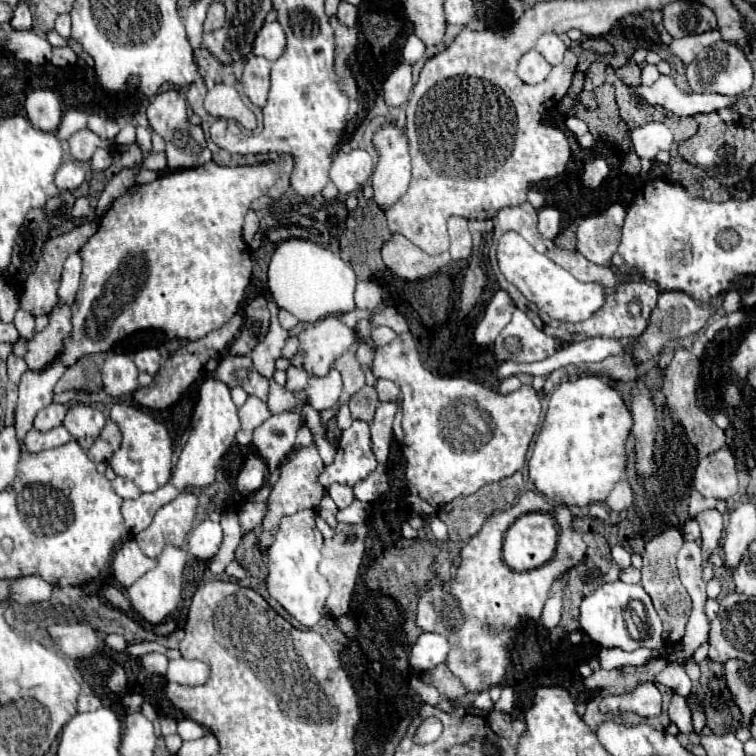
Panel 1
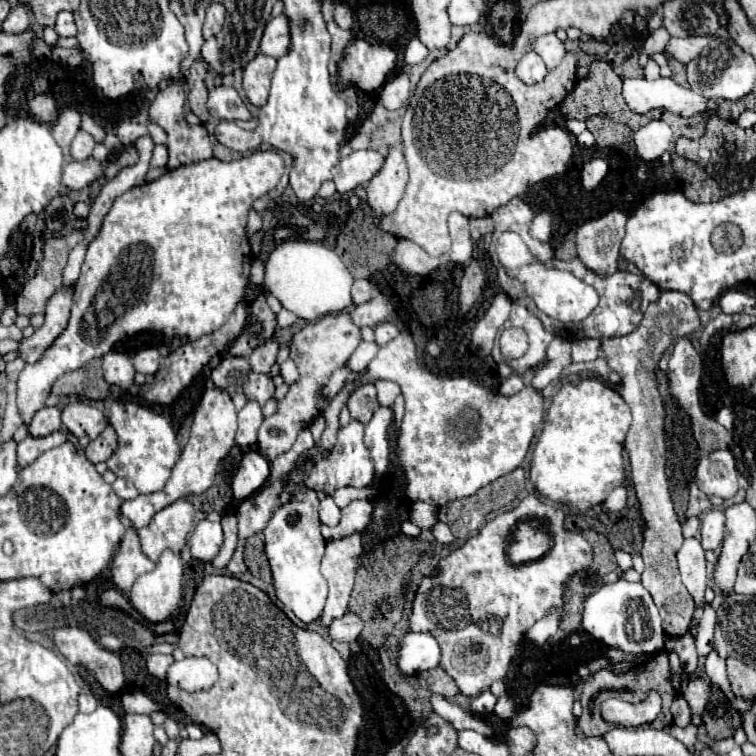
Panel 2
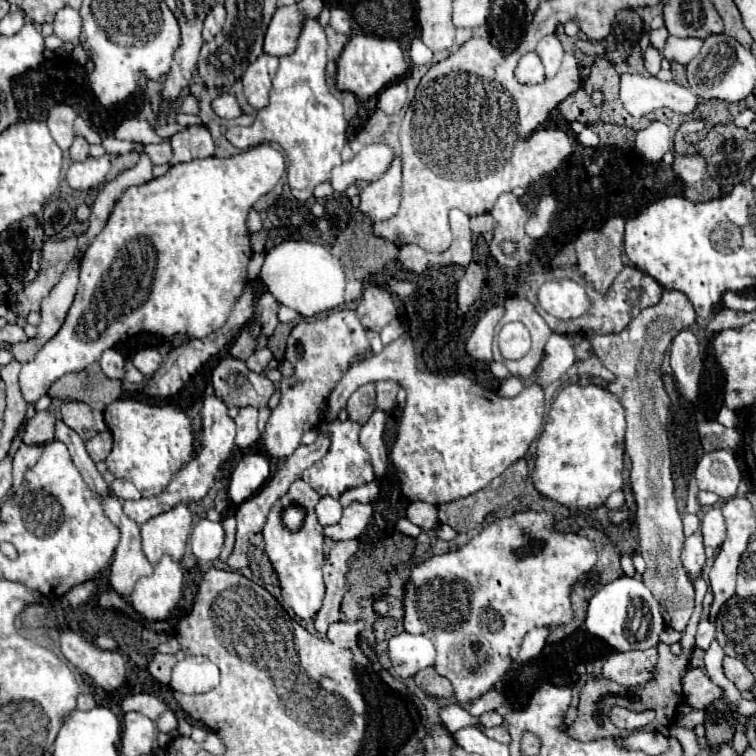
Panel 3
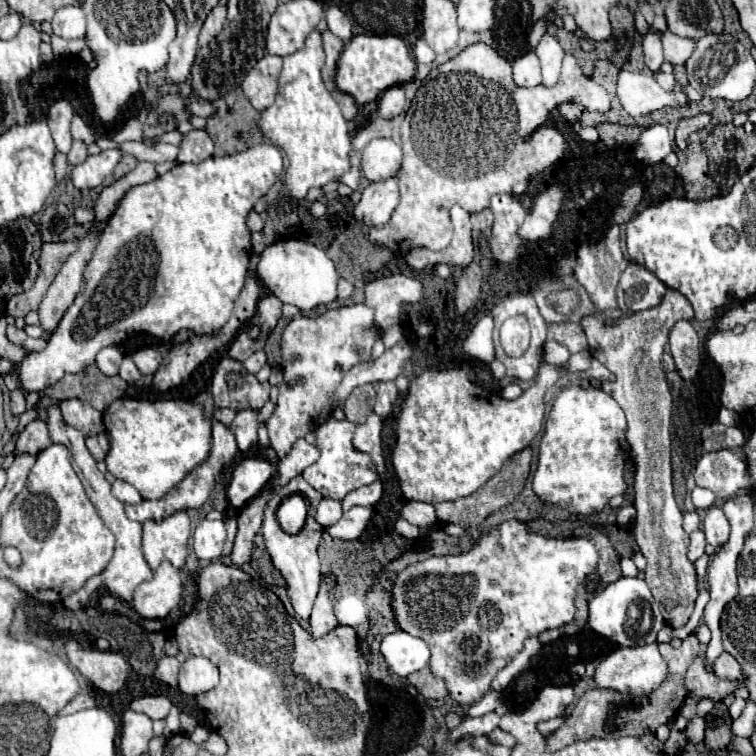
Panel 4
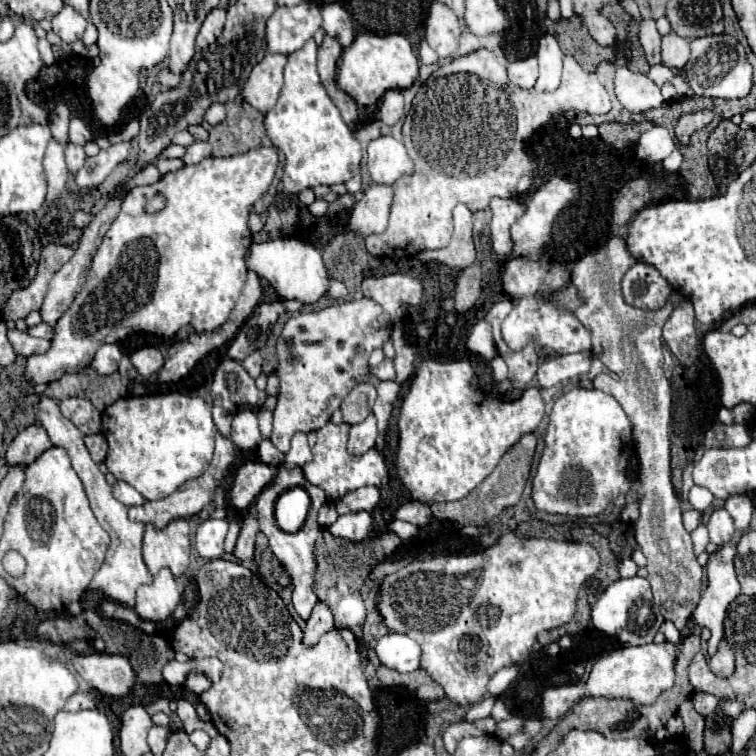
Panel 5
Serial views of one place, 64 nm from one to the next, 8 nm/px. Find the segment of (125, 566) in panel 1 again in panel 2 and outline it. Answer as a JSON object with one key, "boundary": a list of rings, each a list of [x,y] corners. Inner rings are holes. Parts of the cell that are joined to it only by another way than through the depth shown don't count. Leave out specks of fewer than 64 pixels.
{"boundary":[[[122,518],[124,526],[126,526],[126,534],[124,534],[124,540],[120,542],[120,548],[112,560],[112,580],[114,584],[128,592],[134,584],[134,580],[144,574],[144,572],[150,572],[156,564],[142,554],[140,550],[140,540],[138,540],[138,534],[136,530],[128,524],[126,518]]]}

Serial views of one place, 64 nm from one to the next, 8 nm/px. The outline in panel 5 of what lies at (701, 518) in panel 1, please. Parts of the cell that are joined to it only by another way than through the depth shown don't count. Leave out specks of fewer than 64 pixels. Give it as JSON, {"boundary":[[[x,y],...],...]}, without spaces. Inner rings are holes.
{"boundary":[[[724,508],[714,510],[706,526],[708,526],[708,532],[710,532],[710,542],[714,542],[716,546],[722,546],[722,544],[734,540],[734,532],[736,532],[734,522]]]}

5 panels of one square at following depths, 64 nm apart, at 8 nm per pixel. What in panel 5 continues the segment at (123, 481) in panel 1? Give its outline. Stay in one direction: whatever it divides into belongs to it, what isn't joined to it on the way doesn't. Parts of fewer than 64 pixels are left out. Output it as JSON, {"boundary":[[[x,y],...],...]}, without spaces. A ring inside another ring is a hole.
{"boundary":[[[118,480],[118,482],[114,484],[114,496],[116,496],[122,504],[126,504],[126,506],[138,506],[138,504],[144,504],[144,502],[146,502],[144,496],[142,496],[136,488],[132,488],[130,484],[126,484],[126,482],[122,482],[122,480]]]}

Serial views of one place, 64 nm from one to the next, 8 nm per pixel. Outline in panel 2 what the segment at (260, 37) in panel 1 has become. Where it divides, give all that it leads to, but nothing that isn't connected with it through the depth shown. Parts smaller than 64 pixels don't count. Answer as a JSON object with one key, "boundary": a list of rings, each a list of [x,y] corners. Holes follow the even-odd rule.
{"boundary":[[[284,16],[272,18],[266,24],[262,40],[260,40],[260,54],[280,58],[280,56],[284,56],[284,52],[288,52],[288,44],[290,44],[288,20]]]}

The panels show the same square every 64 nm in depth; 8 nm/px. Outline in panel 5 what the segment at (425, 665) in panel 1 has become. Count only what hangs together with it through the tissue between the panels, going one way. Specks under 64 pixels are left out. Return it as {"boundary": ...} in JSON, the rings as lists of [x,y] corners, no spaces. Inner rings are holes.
{"boundary":[[[390,632],[382,636],[376,644],[376,654],[386,668],[402,674],[418,670],[422,660],[420,644],[410,636],[398,634],[398,632]]]}

